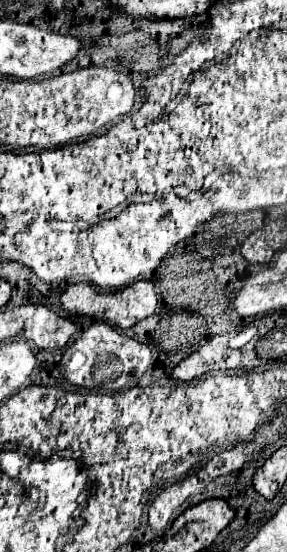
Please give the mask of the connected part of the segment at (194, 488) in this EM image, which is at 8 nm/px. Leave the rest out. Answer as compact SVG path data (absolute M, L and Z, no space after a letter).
M186 476L186 480L180 480L176 484L166 486L164 490L160 490L156 494L154 502L150 504L150 526L156 532L164 532L172 512L178 506L182 506L188 500L188 496L198 494L200 490L204 490L204 482L198 480L196 476Z

